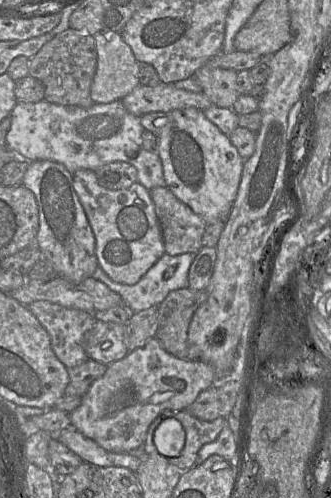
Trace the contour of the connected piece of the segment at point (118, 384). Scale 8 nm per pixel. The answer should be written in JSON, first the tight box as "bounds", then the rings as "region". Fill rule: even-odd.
{"bounds":[70,337,217,453],"region":[[[153,337],[143,347],[128,352],[124,358],[108,365],[104,375],[90,385],[80,406],[70,413],[71,425],[109,452],[128,453],[144,444],[150,424],[163,411],[187,409],[201,392],[213,384],[217,384],[217,376],[211,365],[179,359],[169,354]]]}

